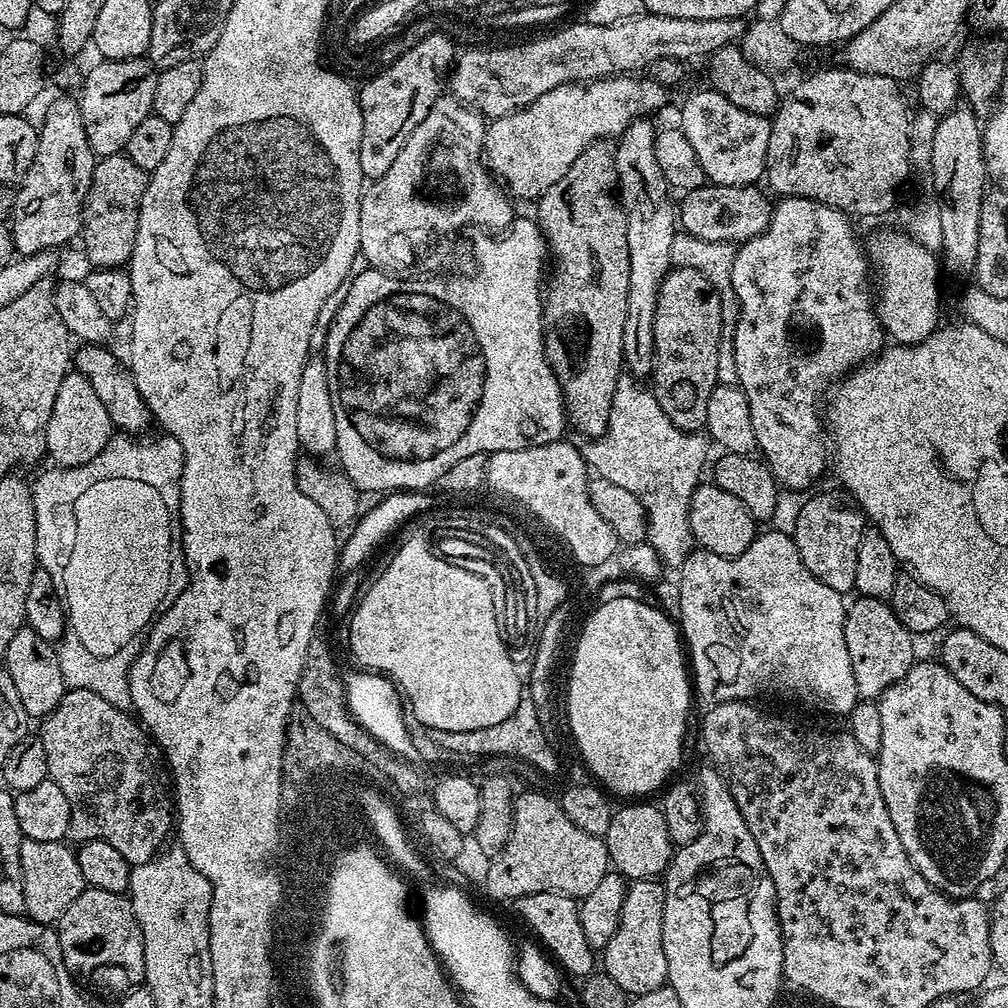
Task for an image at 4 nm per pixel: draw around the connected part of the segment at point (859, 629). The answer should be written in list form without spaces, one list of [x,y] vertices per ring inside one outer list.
[[[857,595],[855,599],[844,613],[846,650],[850,650],[850,666],[854,666],[857,697],[875,701],[912,668],[917,659],[916,648],[912,645],[914,636],[902,626],[902,622],[898,622],[891,603],[874,596]]]

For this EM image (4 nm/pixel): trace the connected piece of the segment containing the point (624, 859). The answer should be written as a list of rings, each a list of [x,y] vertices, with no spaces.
[[[628,802],[625,808],[617,807],[612,813],[610,830],[603,837],[611,867],[628,882],[663,877],[674,853],[664,815],[655,803],[648,803],[652,802]]]

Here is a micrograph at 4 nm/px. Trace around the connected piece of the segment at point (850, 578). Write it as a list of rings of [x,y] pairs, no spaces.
[[[828,492],[809,495],[791,534],[806,570],[810,570],[818,582],[826,582],[830,590],[841,594],[851,593],[856,587],[854,573],[858,571],[858,546],[866,531],[864,513],[852,508],[839,504]]]

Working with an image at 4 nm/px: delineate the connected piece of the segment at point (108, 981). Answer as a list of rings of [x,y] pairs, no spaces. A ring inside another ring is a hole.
[[[85,887],[84,892],[78,894],[78,898],[74,898],[70,910],[66,910],[66,914],[62,914],[62,918],[58,922],[58,935],[66,970],[77,981],[85,980],[92,988],[101,988],[104,992],[120,992],[119,994],[127,993],[144,984],[142,930],[140,923],[136,921],[135,914],[121,893]]]

